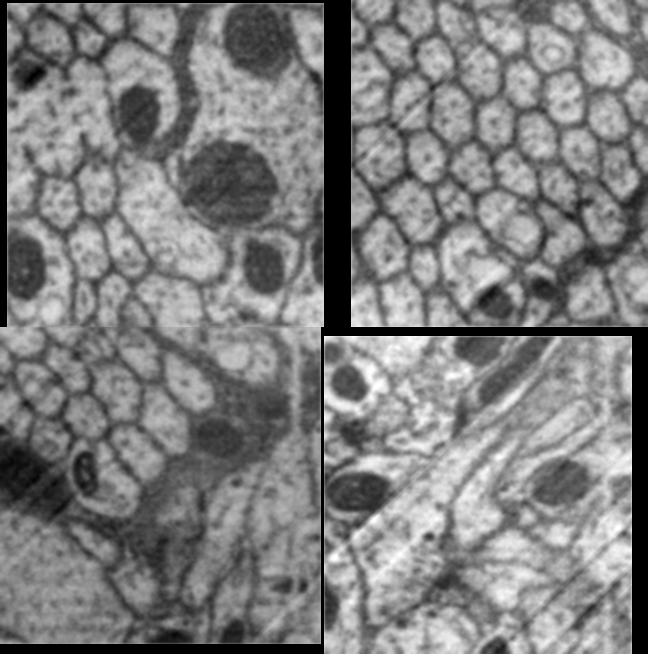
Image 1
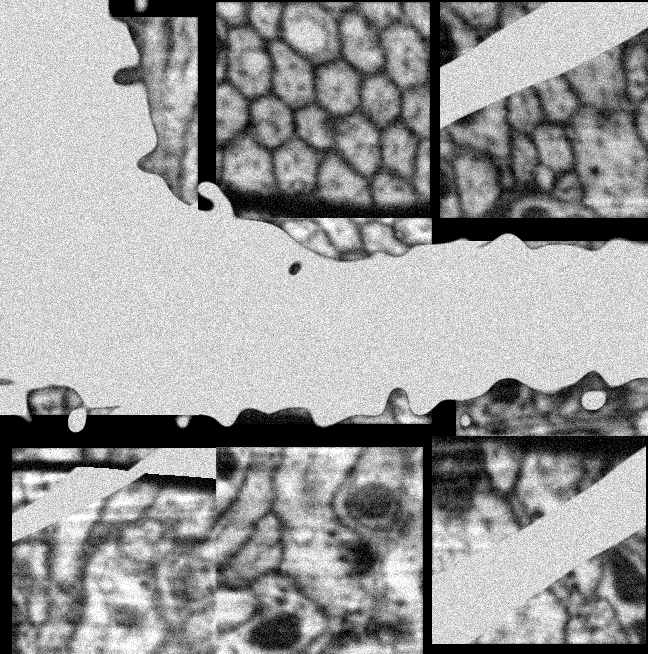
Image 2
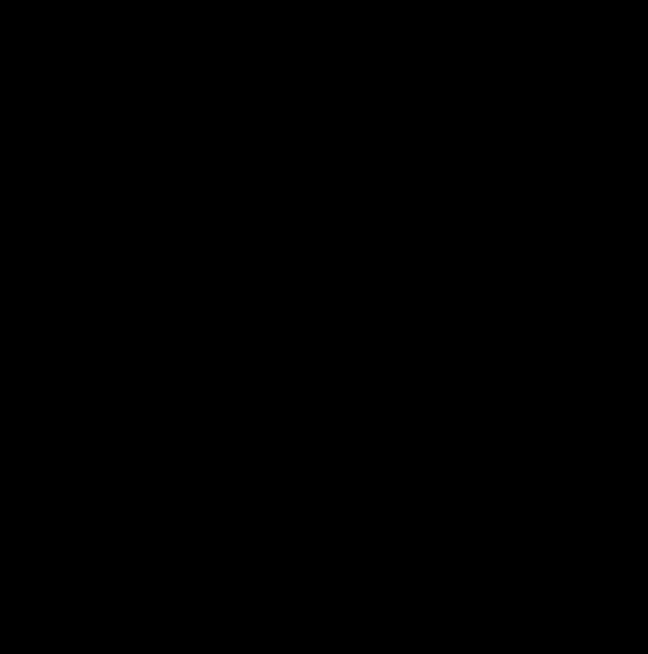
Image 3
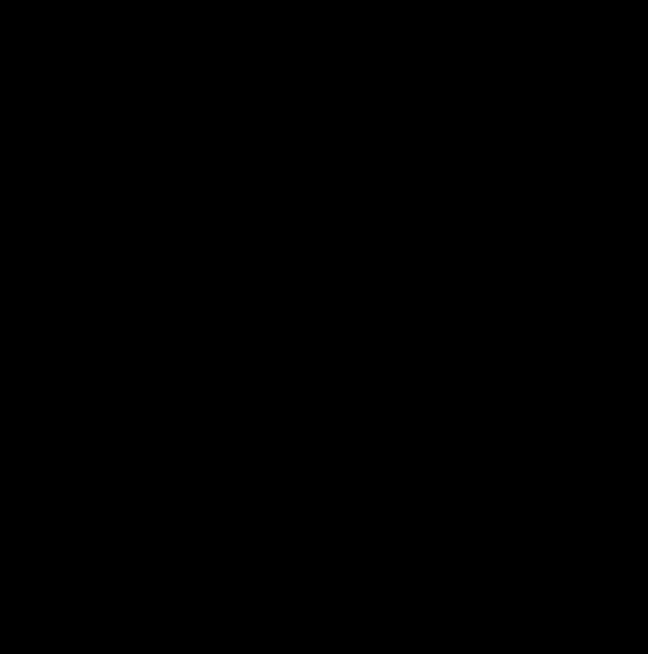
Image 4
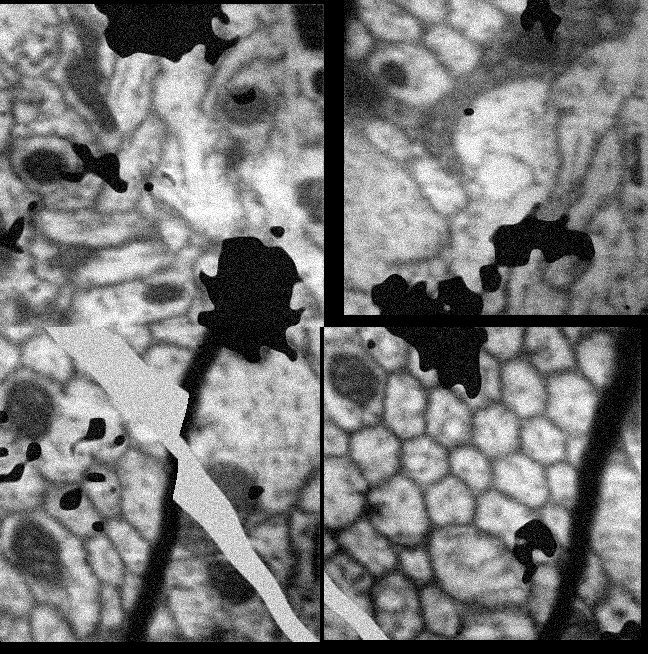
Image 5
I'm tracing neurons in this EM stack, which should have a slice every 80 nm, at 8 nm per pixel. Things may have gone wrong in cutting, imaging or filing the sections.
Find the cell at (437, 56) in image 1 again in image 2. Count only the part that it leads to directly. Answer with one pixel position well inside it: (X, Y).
(263, 9)

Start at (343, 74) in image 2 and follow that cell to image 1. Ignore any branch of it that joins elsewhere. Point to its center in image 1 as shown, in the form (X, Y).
(494, 121)

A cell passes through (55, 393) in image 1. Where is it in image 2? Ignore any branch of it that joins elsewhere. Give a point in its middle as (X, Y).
(342, 234)

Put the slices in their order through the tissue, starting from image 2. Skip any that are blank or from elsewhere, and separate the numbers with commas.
2, 5, 1

